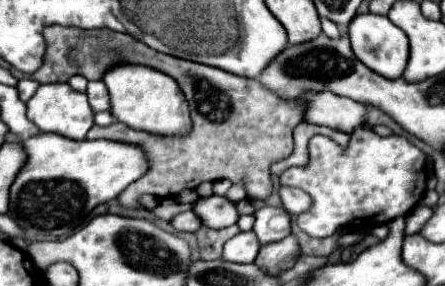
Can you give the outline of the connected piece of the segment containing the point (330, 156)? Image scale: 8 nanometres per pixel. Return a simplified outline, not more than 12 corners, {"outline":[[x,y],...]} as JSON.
{"outline":[[357,128],[309,142],[281,186],[313,198],[309,236],[371,230],[425,194],[425,154]]}

